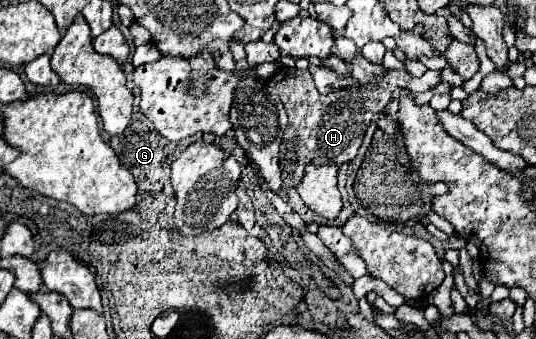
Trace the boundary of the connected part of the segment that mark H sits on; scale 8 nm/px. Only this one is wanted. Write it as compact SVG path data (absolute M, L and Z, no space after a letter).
M280 67L268 79L266 89L280 97L288 113L288 127L286 127L286 133L282 135L282 149L280 149L280 169L282 169L284 187L296 187L308 163L342 165L346 161L352 161L362 145L366 129L372 123L372 117L384 111L396 87L410 87L414 91L426 91L438 83L440 83L438 71L428 71L424 77L414 81L414 77L408 71L392 69L380 83L372 87L358 85L358 87L344 89L338 93L320 95L308 71Z

